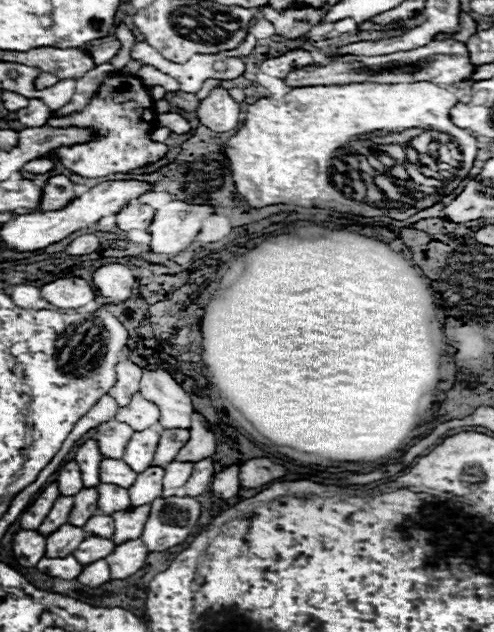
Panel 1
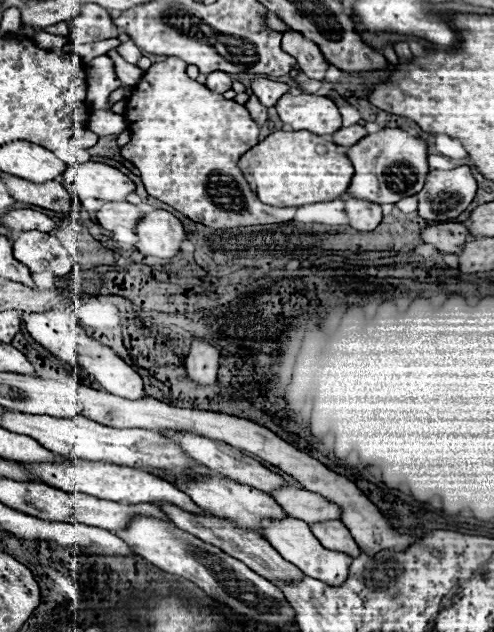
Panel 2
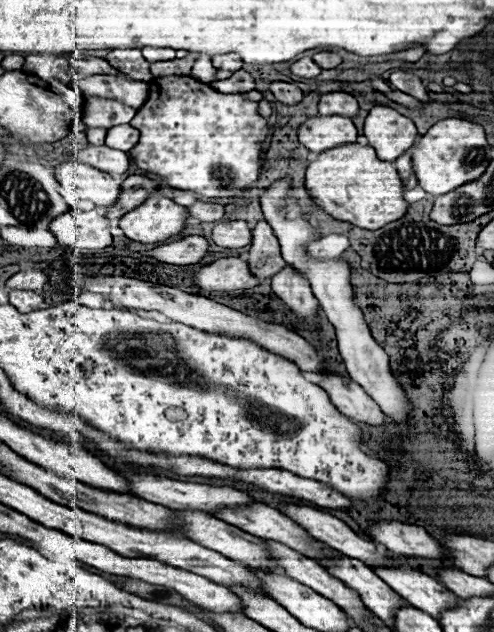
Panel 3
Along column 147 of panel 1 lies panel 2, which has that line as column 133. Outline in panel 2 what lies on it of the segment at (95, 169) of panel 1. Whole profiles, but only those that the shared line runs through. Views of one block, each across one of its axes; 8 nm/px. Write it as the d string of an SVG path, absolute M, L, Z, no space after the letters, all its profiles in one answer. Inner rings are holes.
M180 58L154 62L144 72L142 80L134 86L130 98L126 100L124 120L132 132L132 140L122 146L122 158L132 162L140 170L140 178L152 198L170 204L190 220L214 230L226 230L254 224L278 224L294 218L296 208L274 208L262 204L254 196L250 184L238 168L238 160L242 158L242 154L246 154L252 146L260 142L260 128L250 118L246 106L234 100L226 100L222 94L214 94L212 90L206 90L204 84L188 78L186 62L182 62Z

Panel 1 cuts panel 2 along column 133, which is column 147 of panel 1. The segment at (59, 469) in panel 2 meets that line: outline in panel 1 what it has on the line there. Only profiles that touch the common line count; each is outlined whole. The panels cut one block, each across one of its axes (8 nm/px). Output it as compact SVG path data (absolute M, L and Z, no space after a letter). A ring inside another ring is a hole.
M150 466L148 470L140 472L136 478L136 486L128 488L132 506L150 504L158 496L162 496L162 478L164 478L164 468L160 466Z

